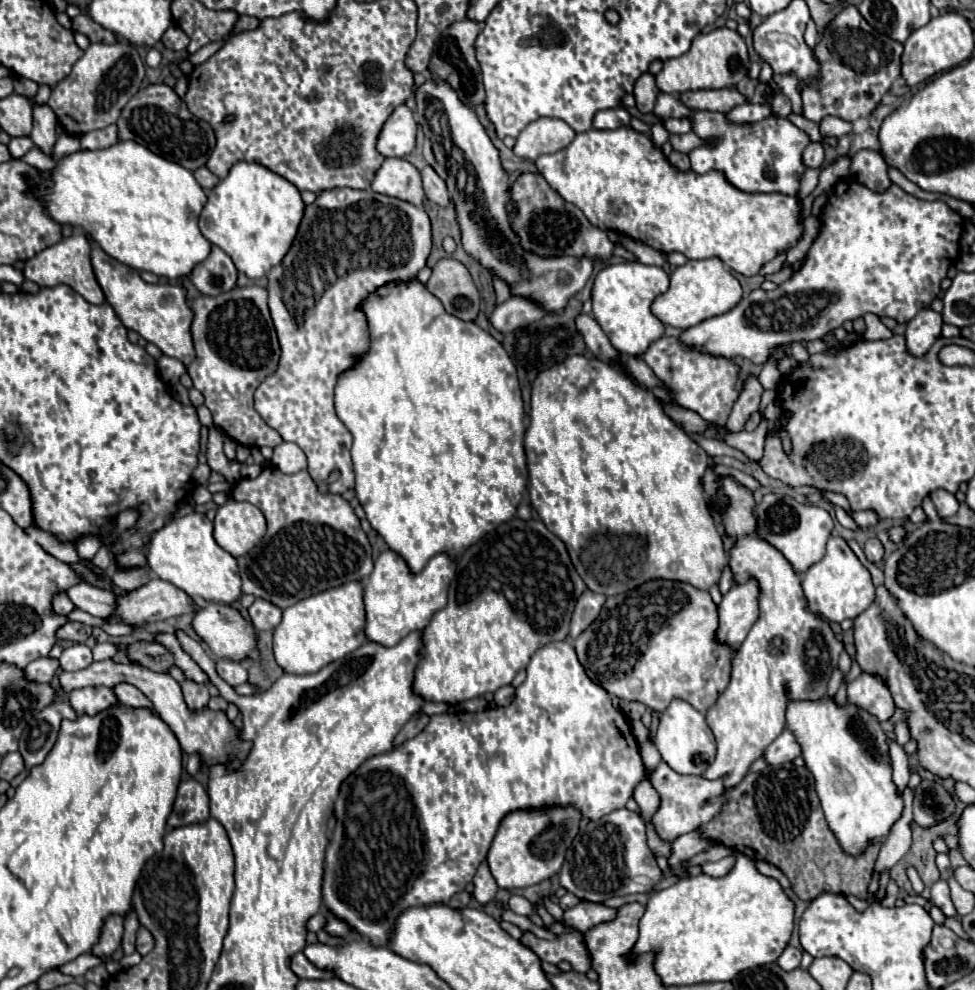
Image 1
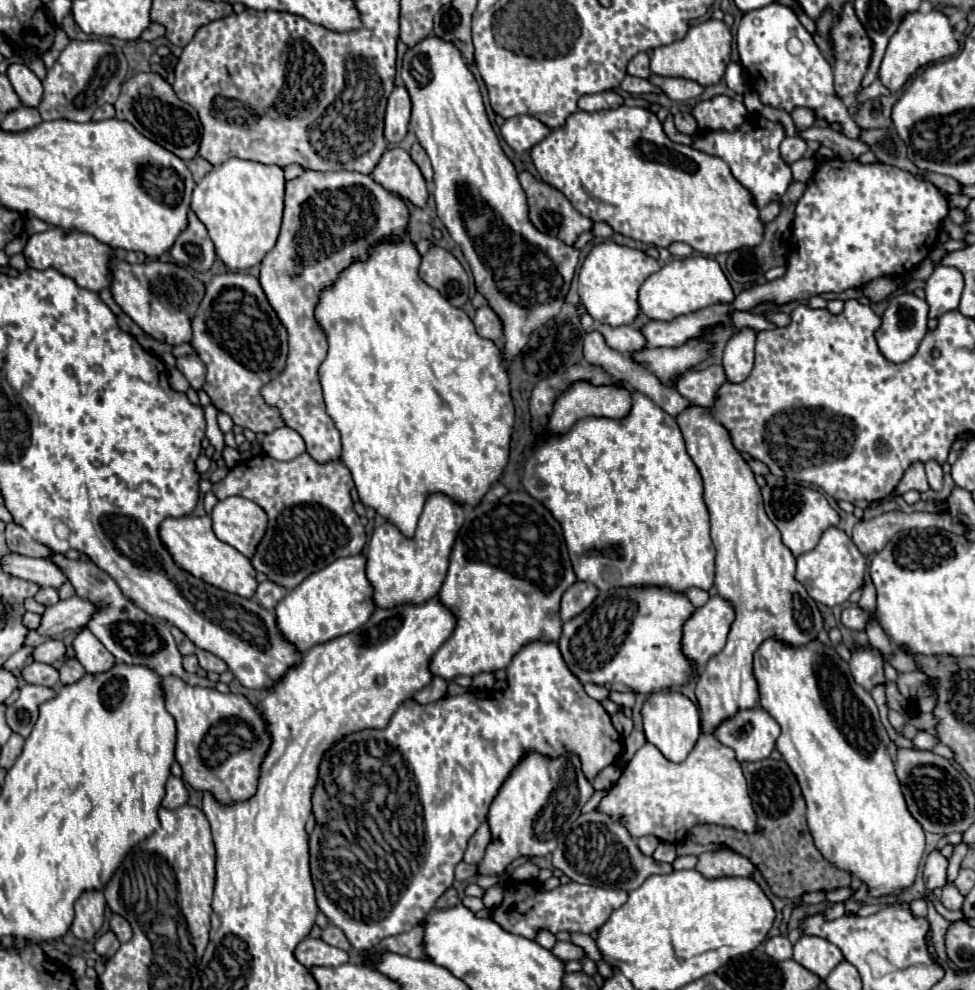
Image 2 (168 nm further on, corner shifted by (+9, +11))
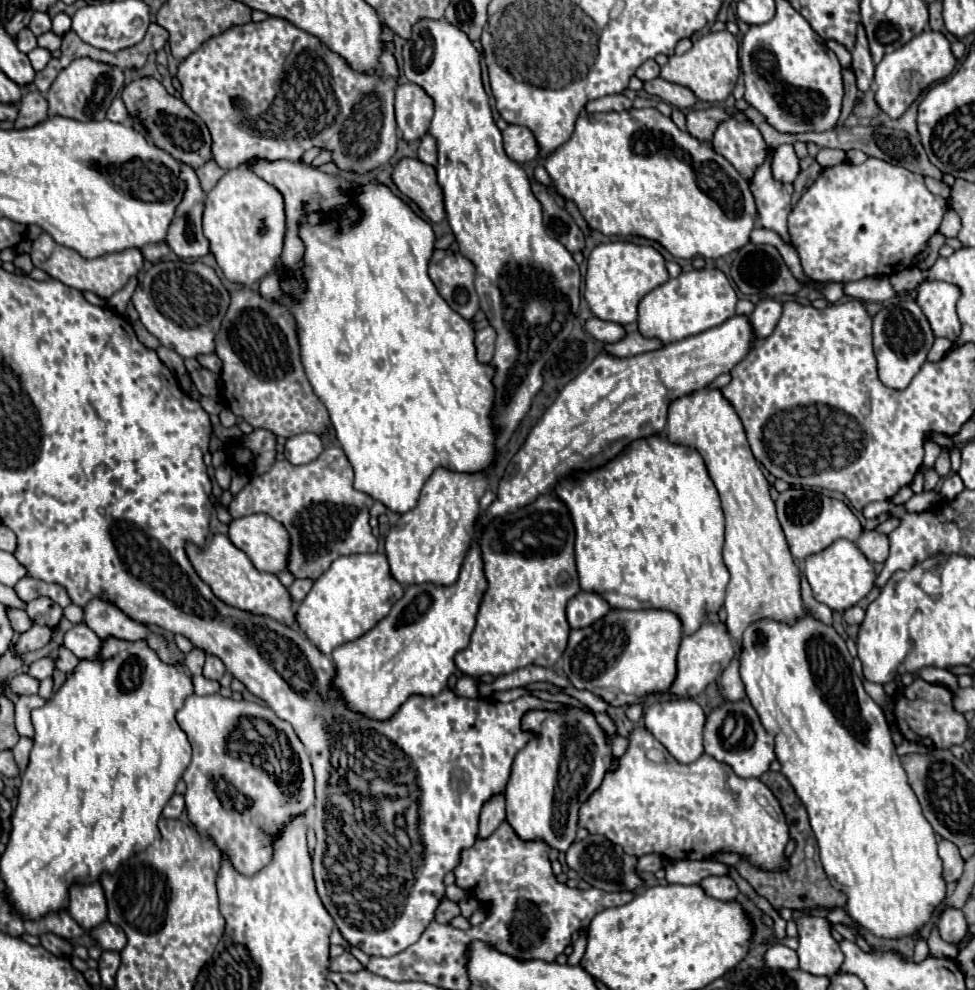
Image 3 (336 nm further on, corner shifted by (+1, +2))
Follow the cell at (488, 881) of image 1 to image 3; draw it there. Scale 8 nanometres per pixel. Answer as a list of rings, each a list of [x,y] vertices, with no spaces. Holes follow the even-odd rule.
[[[504,795],[502,797],[492,797],[480,813],[480,833],[478,833],[478,837],[488,839],[500,827],[504,817],[506,817],[506,813],[504,813]]]

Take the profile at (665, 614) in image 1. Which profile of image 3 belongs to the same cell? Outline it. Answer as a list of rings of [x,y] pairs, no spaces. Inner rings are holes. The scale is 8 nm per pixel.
[[[610,609],[610,613],[602,619],[598,619],[594,625],[584,629],[572,629],[568,647],[562,655],[562,669],[564,675],[570,679],[570,683],[576,689],[588,689],[596,695],[602,693],[608,695],[608,691],[622,691],[626,695],[652,695],[652,693],[664,693],[672,687],[678,665],[676,665],[676,653],[682,641],[682,623],[678,615],[666,609],[640,609],[640,611],[628,611],[628,609]]]

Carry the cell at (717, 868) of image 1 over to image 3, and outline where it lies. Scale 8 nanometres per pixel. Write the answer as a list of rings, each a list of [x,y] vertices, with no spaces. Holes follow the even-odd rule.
[[[712,875],[712,877],[706,877],[700,887],[714,899],[720,899],[720,901],[732,901],[736,899],[738,895],[738,885],[732,877],[728,875]]]

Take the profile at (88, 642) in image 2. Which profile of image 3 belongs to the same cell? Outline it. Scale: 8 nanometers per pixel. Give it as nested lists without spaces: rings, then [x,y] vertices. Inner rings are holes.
[[[78,623],[64,635],[64,647],[70,649],[78,659],[94,661],[94,659],[98,659],[98,653],[102,649],[102,641],[84,623]]]

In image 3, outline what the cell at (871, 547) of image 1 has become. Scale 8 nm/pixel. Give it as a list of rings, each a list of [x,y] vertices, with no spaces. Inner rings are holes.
[[[864,531],[856,541],[858,549],[866,555],[870,563],[884,563],[890,551],[890,539],[878,531]]]

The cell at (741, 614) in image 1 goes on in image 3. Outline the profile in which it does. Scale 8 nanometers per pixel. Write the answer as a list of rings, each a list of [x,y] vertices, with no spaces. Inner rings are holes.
[[[704,621],[696,633],[686,635],[682,639],[682,645],[678,651],[678,675],[676,675],[674,685],[670,687],[670,693],[680,695],[680,697],[700,695],[712,681],[716,681],[720,677],[722,669],[730,663],[732,657],[734,657],[734,645],[730,641],[726,625],[722,621],[718,621],[718,623]]]

